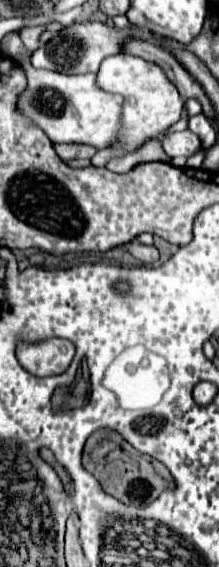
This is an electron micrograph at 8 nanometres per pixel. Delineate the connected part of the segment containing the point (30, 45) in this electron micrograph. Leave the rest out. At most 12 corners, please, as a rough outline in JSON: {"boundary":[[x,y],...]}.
{"boundary":[[47,24],[23,28],[19,34],[29,54],[39,48]]}

